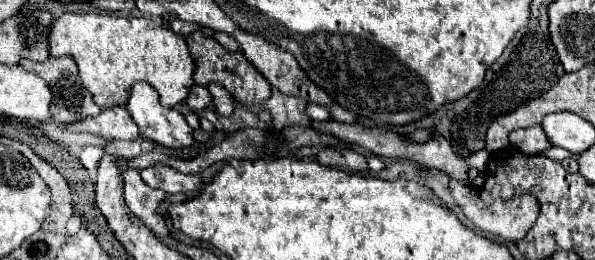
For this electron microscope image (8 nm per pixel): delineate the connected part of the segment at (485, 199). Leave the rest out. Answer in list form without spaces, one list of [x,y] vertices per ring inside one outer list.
[[[451,184],[451,196],[457,202],[457,206],[463,210],[463,214],[483,232],[493,234],[497,238],[503,238],[507,242],[517,244],[525,238],[527,230],[539,216],[539,206],[535,204],[533,196],[515,196],[511,200],[495,200],[487,192],[483,194],[479,188],[463,188],[463,184]]]

